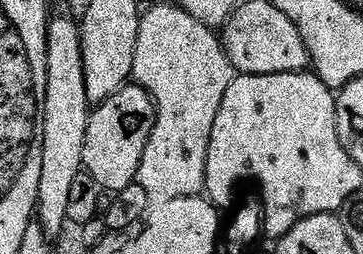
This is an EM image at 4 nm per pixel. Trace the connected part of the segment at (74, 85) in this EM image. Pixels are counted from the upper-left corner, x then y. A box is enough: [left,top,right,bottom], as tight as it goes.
[35,17,91,236]

